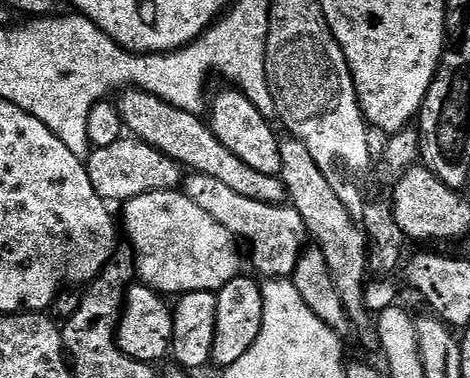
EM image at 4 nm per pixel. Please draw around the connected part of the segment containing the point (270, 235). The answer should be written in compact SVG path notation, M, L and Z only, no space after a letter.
M190 173L184 179L183 193L191 200L195 200L195 204L199 204L203 212L211 212L211 216L215 216L215 220L219 220L219 224L223 224L223 228L227 228L227 232L231 232L234 238L240 240L244 245L245 242L249 245L249 254L253 257L254 268L259 273L265 274L261 276L289 278L296 271L297 263L303 258L301 249L304 248L305 242L307 243L309 230L305 227L303 216L299 216L299 212L294 210L292 205L259 204L259 200L247 200L247 196L239 196L239 192L227 188L227 184L222 184L220 180L195 173Z

